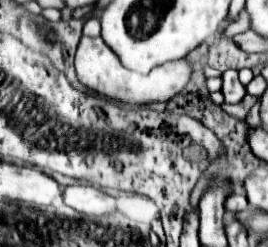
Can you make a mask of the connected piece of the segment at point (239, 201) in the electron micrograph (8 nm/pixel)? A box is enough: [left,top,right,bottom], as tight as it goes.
[224,194,248,214]

